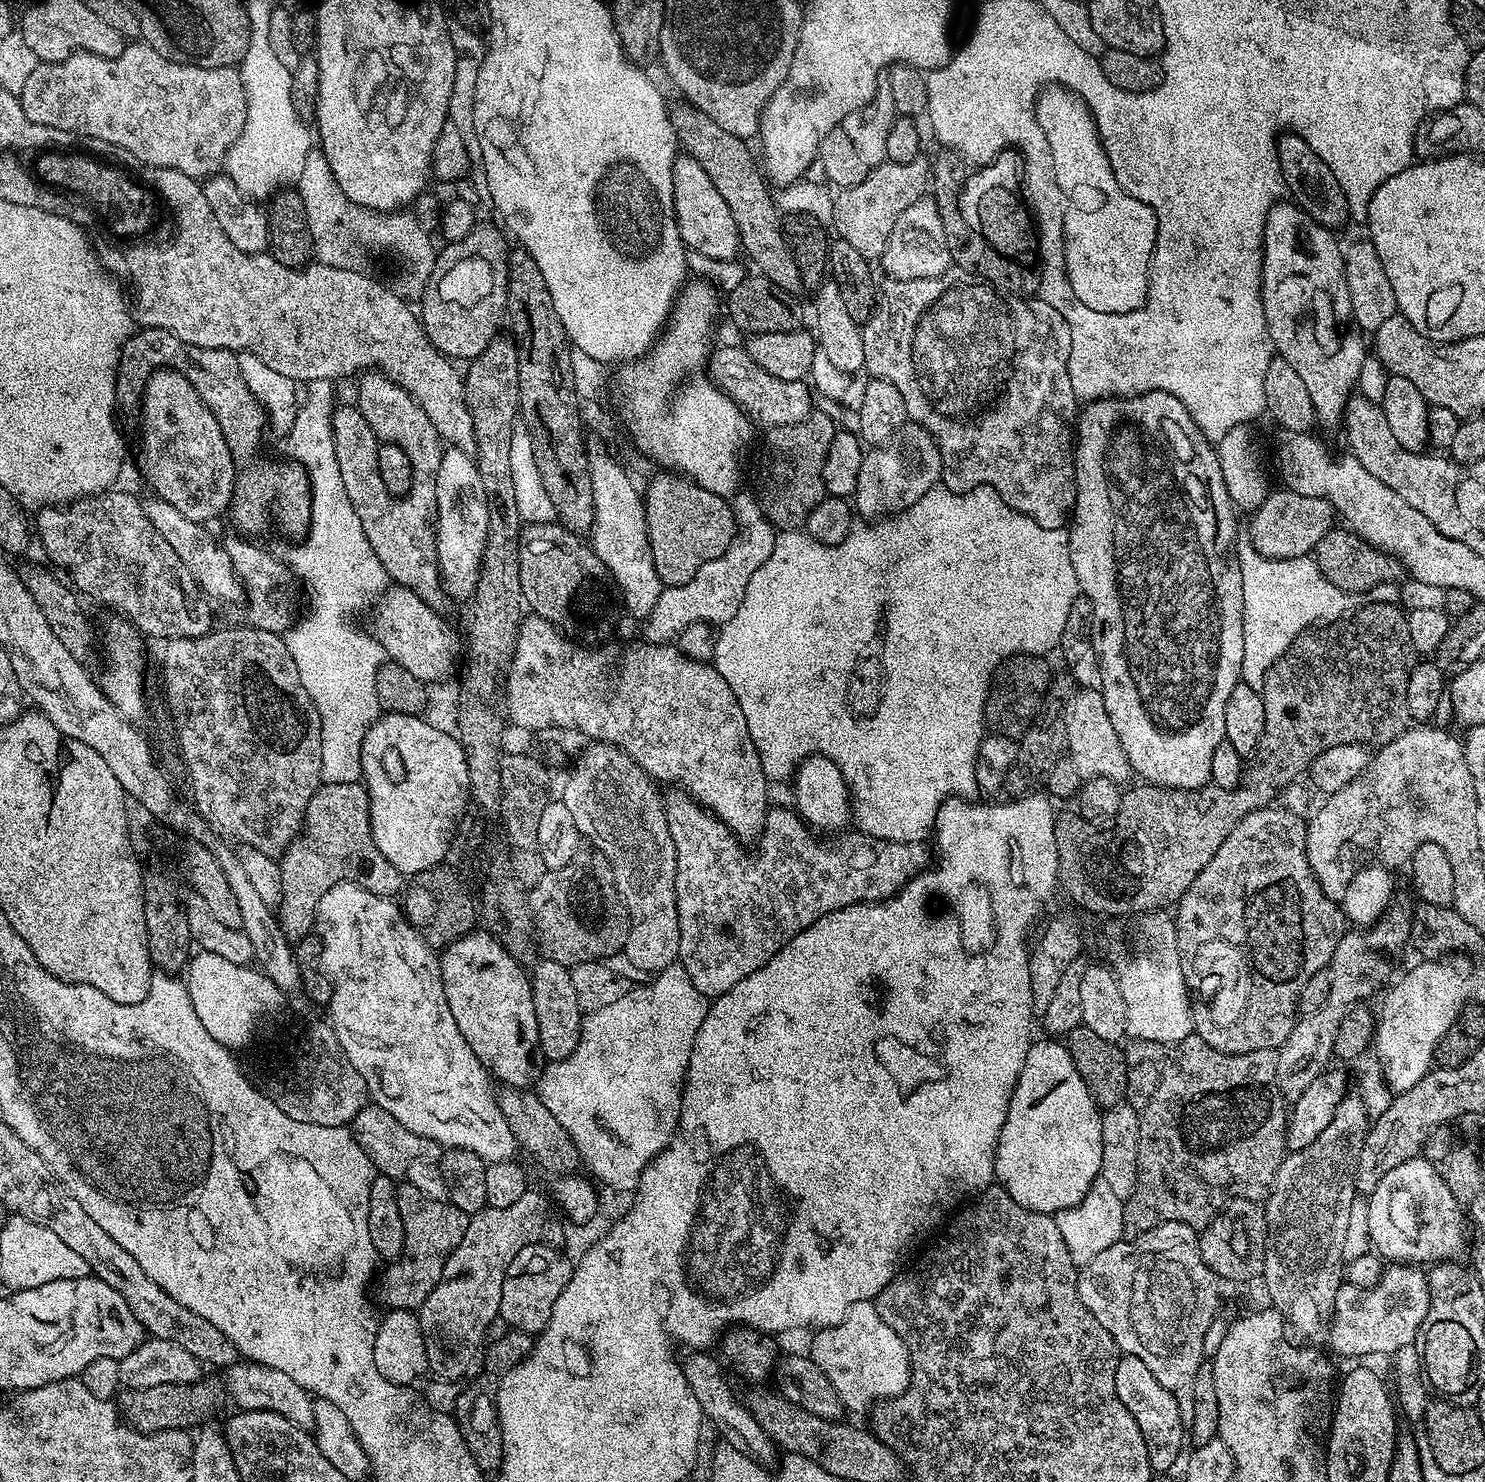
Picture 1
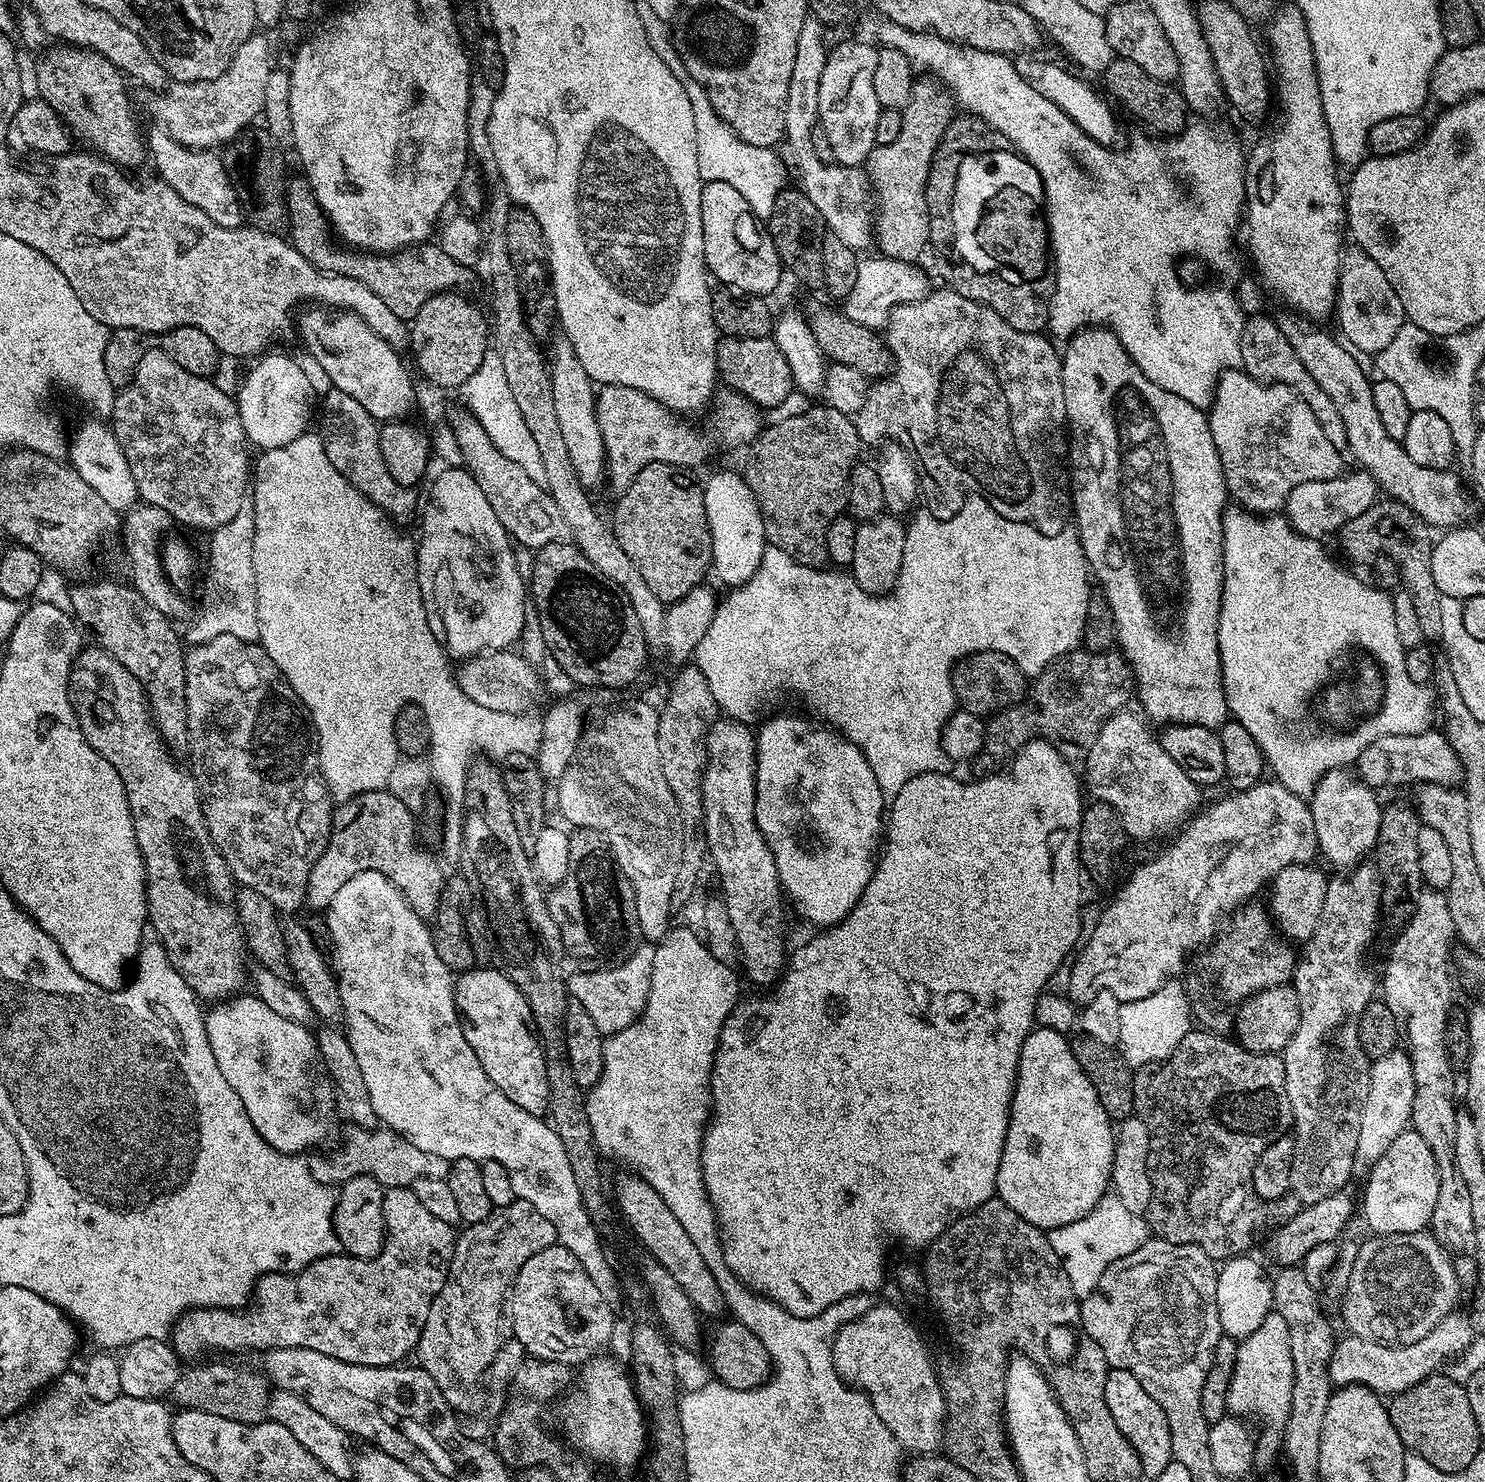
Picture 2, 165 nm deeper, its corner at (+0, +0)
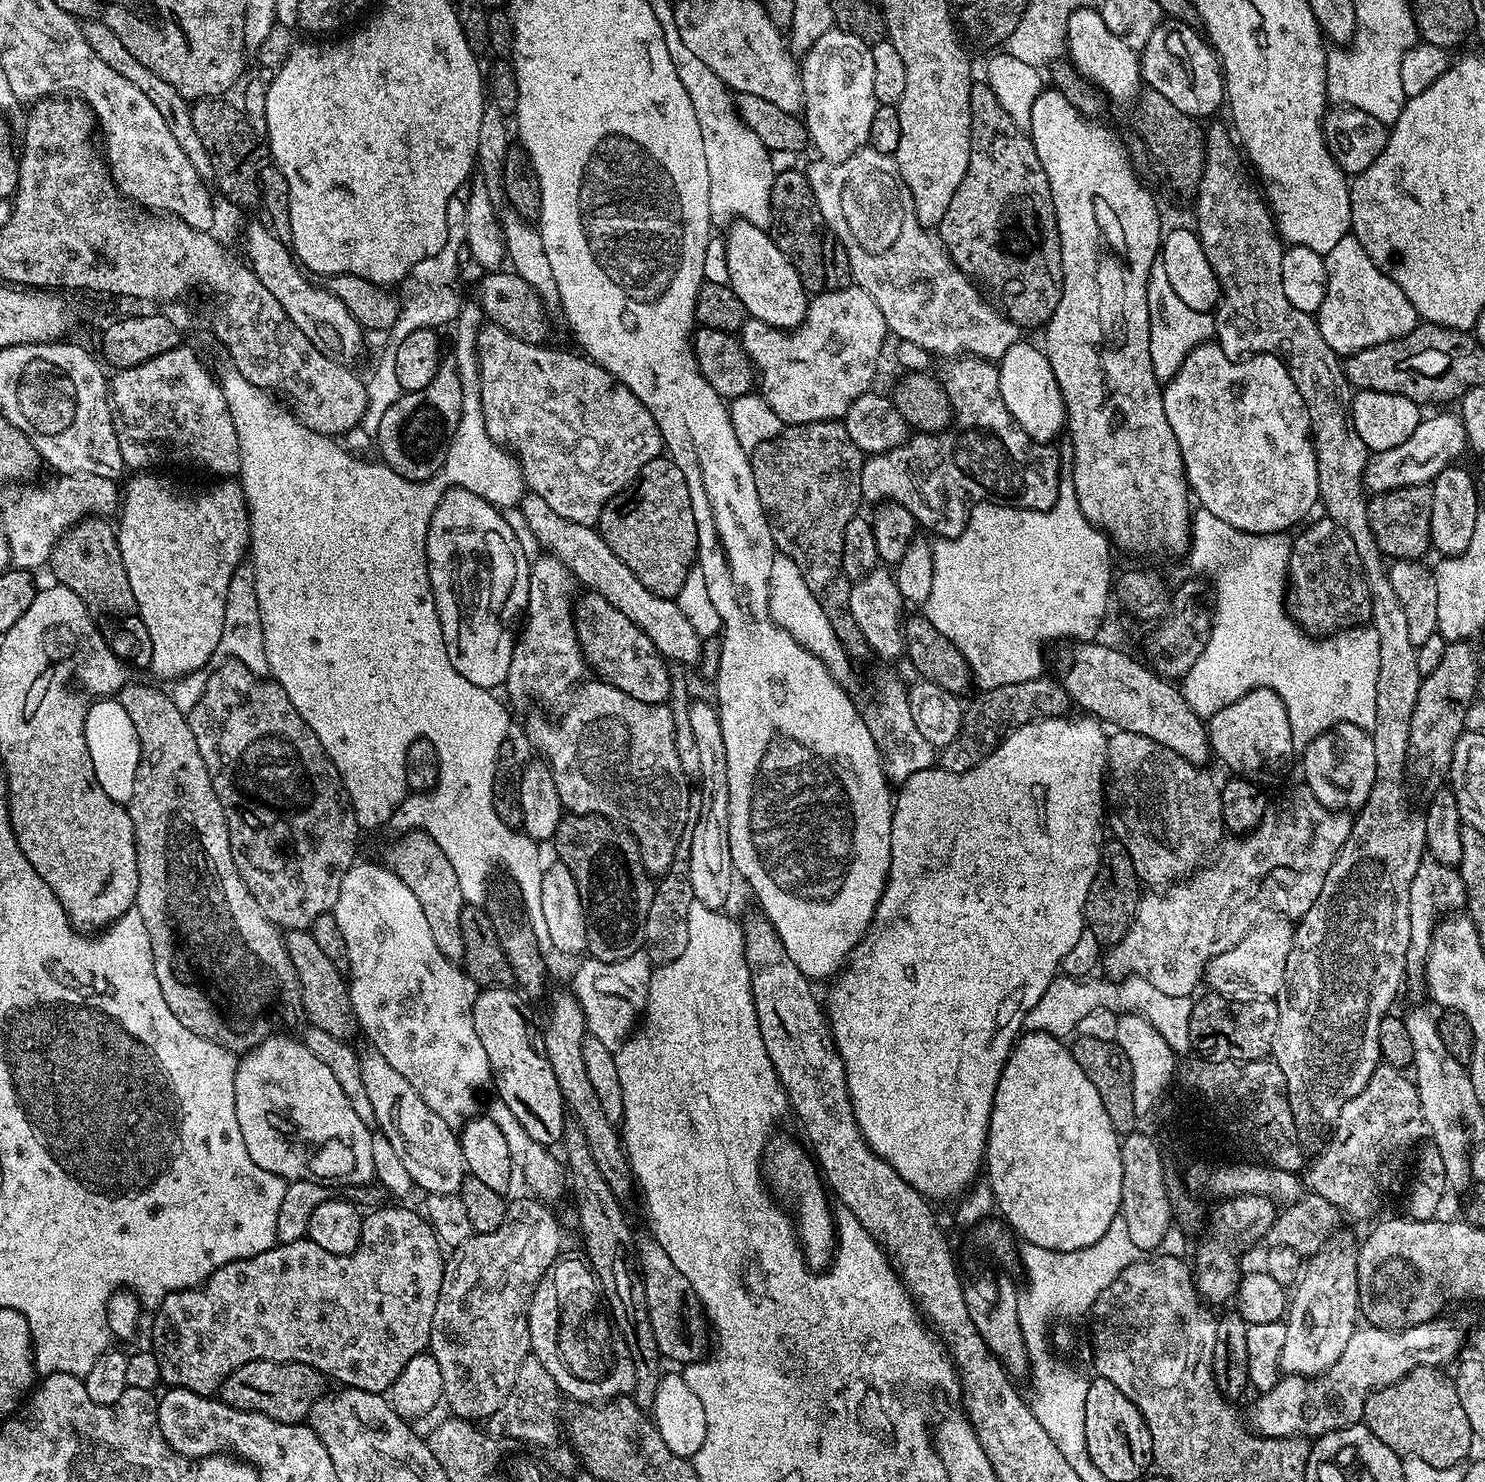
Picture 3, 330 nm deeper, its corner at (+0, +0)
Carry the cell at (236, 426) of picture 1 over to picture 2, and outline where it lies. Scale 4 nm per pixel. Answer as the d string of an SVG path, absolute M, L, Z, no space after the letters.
M182 326L174 329L173 332L159 334L145 334L129 328L113 328L109 331L108 345L104 355L106 378L110 378L113 388L119 390L131 382L138 362L142 362L142 358L147 354L149 348L162 350L170 358L174 358L174 362L178 362L178 366L182 366L182 370L190 370L190 374L195 376L211 377L212 371L214 373L217 371L222 355L214 346L214 342L210 342L209 336L202 334L202 330L198 330L198 326Z

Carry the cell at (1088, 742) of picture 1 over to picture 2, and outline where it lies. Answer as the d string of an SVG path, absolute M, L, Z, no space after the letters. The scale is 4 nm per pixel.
M1128 711L1114 712L1101 723L1100 733L1096 735L1096 740L1082 764L1082 780L1090 796L1092 791L1093 801L1108 804L1118 813L1120 821L1124 823L1125 832L1133 841L1152 840L1155 836L1166 835L1167 832L1175 833L1201 807L1202 788L1193 782L1190 774L1182 770L1182 766L1178 766L1178 762L1174 762L1174 758L1170 758L1170 754L1166 754L1154 732L1152 736L1153 729L1139 715L1136 717Z

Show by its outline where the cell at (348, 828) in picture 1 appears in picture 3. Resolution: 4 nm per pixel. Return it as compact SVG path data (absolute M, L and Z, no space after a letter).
M419 830L405 832L392 844L388 852L387 867L392 869L410 890L414 890L414 898L422 905L422 914L426 914L426 922L430 922L430 934L434 934L434 943L447 960L460 962L464 959L464 943L462 942L462 886L458 886L458 874L454 874L454 866L438 842Z

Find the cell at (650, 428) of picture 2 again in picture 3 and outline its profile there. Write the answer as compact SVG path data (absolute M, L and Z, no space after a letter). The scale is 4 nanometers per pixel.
M491 322L477 332L476 361L486 430L494 443L516 457L531 495L542 498L554 514L562 514L570 522L596 526L604 503L618 495L646 462L665 451L664 440L650 410L627 386L583 354L548 347L511 336Z

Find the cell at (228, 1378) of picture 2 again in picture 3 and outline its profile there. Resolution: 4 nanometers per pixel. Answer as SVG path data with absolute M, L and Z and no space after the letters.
M251 1360L246 1366L238 1366L220 1384L218 1399L226 1406L243 1412L257 1412L283 1424L298 1424L307 1421L308 1412L314 1402L326 1394L326 1377L314 1366L298 1362L270 1362Z

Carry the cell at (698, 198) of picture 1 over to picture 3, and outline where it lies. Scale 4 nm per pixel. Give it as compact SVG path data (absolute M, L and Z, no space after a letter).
M737 219L726 233L726 265L729 270L728 284L738 294L742 306L753 320L766 322L772 328L791 330L801 327L810 299L806 285L800 280L798 270L778 250L771 235L763 227L750 221Z

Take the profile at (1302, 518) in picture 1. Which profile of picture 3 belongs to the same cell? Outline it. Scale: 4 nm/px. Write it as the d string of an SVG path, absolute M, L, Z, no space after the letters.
M1436 414L1430 418L1423 417L1414 434L1402 446L1394 450L1382 450L1371 453L1364 471L1364 486L1369 493L1379 494L1393 492L1399 488L1427 485L1436 479L1442 469L1449 467L1462 450L1467 447L1467 436L1463 419L1452 414Z

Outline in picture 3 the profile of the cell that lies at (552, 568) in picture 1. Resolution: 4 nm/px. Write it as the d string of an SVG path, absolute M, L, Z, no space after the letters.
M585 591L575 601L572 617L584 663L605 684L622 690L622 694L630 694L630 698L638 698L638 702L663 704L671 697L673 673L668 672L669 665L654 642L626 614L610 606L602 594Z

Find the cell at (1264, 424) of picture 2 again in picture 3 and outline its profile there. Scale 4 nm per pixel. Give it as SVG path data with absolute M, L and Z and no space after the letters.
M1205 342L1190 353L1182 362L1180 369L1173 374L1162 388L1164 394L1164 409L1166 422L1170 422L1170 430L1174 430L1174 438L1178 440L1178 450L1182 454L1184 474L1188 478L1188 486L1193 497L1196 496L1199 507L1210 510L1214 518L1222 518L1230 527L1239 532L1263 534L1265 532L1287 533L1312 507L1317 507L1320 491L1318 490L1318 466L1316 465L1316 451L1312 445L1312 438L1308 426L1308 411L1302 402L1302 394L1298 394L1298 386L1294 386L1292 376L1284 361L1271 354L1252 354L1247 358L1233 358L1221 350L1219 343Z

